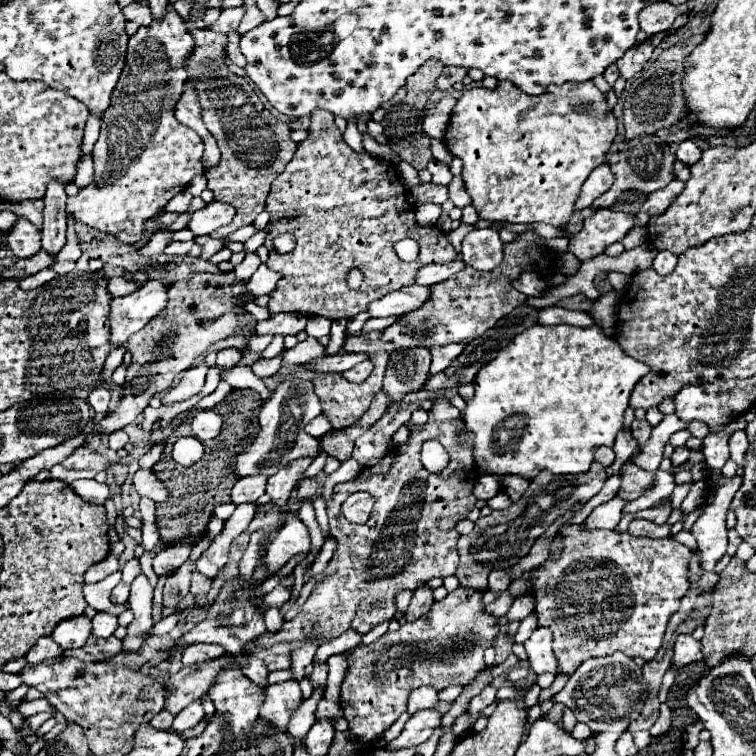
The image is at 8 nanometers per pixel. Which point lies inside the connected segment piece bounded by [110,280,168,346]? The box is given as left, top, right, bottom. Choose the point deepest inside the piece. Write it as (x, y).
(129, 313)

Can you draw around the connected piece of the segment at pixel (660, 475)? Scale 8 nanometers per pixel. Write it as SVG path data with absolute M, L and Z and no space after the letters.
M658 469L656 471L656 478L654 478L654 486L650 486L650 488L646 490L646 496L640 496L640 498L628 502L628 504L624 506L624 512L640 512L640 510L644 510L644 508L650 508L650 506L658 504L660 500L664 500L664 498L668 498L668 496L672 494L674 486L676 486L674 475Z

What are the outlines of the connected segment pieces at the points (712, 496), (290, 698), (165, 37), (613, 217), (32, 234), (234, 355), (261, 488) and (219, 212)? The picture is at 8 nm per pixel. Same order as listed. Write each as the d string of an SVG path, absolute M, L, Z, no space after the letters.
M706 468L706 472L708 472L708 478L706 478L706 486L708 486L708 498L706 498L706 502L704 502L704 506L702 506L702 514L698 516L698 520L694 522L694 526L692 526L692 534L694 534L694 538L696 538L696 542L698 542L698 548L700 548L700 552L702 552L702 562L700 562L700 566L704 568L704 570L714 570L714 566L716 566L716 562L726 554L726 544L728 544L728 530L726 530L726 514L728 514L728 506L730 506L730 500L732 500L732 496L740 490L740 486L742 486L742 478L736 474L736 476L732 476L732 478L726 478L722 472L718 472L718 470L714 470L714 468Z
M296 680L278 682L266 688L266 698L260 708L260 718L270 726L284 730L288 736L288 722L302 702L302 692Z
M172 4L166 6L160 20L154 20L150 26L140 26L138 32L130 36L126 64L120 74L120 82L112 92L112 104L102 114L100 138L96 140L92 150L96 170L94 180L86 188L82 188L76 198L68 198L66 204L66 212L72 214L78 222L102 232L110 232L126 244L134 244L142 238L144 220L162 212L172 196L182 192L196 174L204 172L202 138L174 118L174 104L184 92L186 82L184 58L192 52L192 46L194 38L188 34L186 22L178 16Z
M598 208L590 218L584 220L580 232L570 238L568 250L574 252L578 260L588 260L602 254L608 244L620 242L632 226L636 226L634 214Z
M18 216L14 222L12 230L8 232L8 248L18 256L18 258L30 258L34 256L42 246L40 246L40 232L38 228L26 220L24 216Z
M226 348L226 350L220 350L218 356L216 356L216 366L228 370L228 368L232 368L232 366L238 364L240 356L242 356L242 352L240 352L238 348Z
M248 476L248 478L240 478L234 484L232 490L232 502L234 504L242 504L242 502L252 502L258 500L264 492L266 492L266 480L264 476Z
M210 202L206 208L198 210L192 214L190 222L188 222L188 228L200 236L200 234L210 234L214 232L216 228L220 226L226 226L228 222L232 222L234 218L234 210L232 206L224 204L224 202Z

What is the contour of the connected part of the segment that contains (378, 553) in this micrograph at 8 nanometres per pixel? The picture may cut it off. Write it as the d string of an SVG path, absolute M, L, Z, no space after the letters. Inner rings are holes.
M448 400L434 402L432 410L428 412L428 422L410 430L410 442L392 448L398 450L394 452L394 456L420 456L422 444L430 438L438 440L436 434L440 434L440 444L450 454L448 466L438 474L430 474L424 470L420 458L416 458L416 462L404 462L404 466L384 466L384 462L396 462L396 458L382 458L376 466L362 468L354 480L338 484L334 488L332 500L326 504L330 518L330 536L338 540L338 548L322 582L312 590L300 614L294 620L284 622L282 630L264 632L262 638L252 640L242 656L224 654L214 660L184 666L180 672L172 674L166 682L166 688L170 690L166 694L166 708L172 714L178 714L184 706L196 702L202 694L206 694L216 674L224 670L224 666L240 668L242 660L266 658L270 654L288 654L300 648L302 642L312 634L320 634L324 640L332 640L348 628L366 634L376 624L392 620L392 616L396 614L394 594L398 590L414 590L420 582L428 582L434 576L446 578L456 572L456 540L460 534L454 530L454 526L468 516L476 502L476 496L472 494L472 474L476 472L472 434L468 434L460 412ZM358 490L372 492L378 498L378 506L366 526L348 524L340 510L342 502Z

